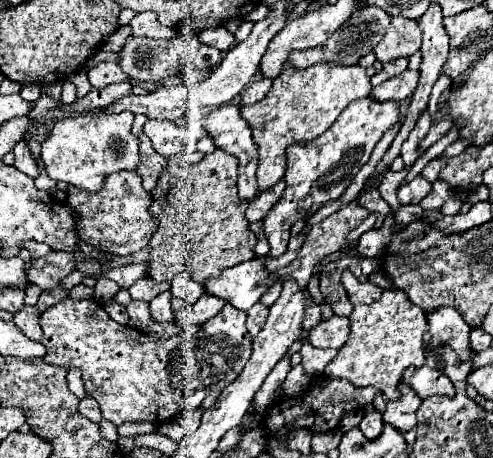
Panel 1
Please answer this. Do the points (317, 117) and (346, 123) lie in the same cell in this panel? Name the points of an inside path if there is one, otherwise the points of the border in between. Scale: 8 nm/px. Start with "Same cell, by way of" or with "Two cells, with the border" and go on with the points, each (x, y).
Two cells, with the border (290, 146), (294, 143), (312, 142), (336, 122), (336, 119), (342, 114), (342, 111), (346, 110), (348, 105), (351, 105), (355, 100), (370, 96)

